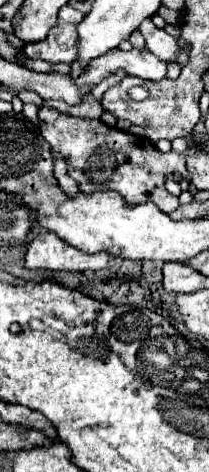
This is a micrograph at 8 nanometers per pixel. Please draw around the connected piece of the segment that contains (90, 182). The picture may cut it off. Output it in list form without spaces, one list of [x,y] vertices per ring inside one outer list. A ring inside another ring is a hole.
[[[43,106],[39,110],[39,120],[41,134],[53,150],[63,154],[69,166],[69,174],[77,180],[81,192],[117,190],[129,204],[155,202],[167,214],[179,206],[179,200],[171,196],[163,184],[165,176],[173,174],[175,170],[187,176],[185,156],[179,156],[173,150],[167,153],[159,152],[147,138],[121,132],[103,124],[101,120],[87,120],[61,114],[59,110],[49,106]]]

